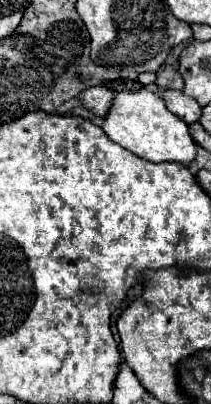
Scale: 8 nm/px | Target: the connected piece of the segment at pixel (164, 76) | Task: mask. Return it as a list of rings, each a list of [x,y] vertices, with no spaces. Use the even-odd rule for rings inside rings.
[[[165,66],[165,68],[157,74],[157,86],[181,90],[181,88],[183,88],[183,78],[181,78],[179,70],[175,70],[173,66]]]

